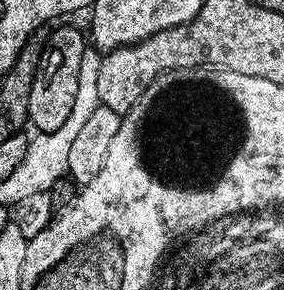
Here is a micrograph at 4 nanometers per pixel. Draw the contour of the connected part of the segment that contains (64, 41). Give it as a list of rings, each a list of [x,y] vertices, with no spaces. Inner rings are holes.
[[[59,25],[49,32],[48,42],[44,44],[44,58],[40,60],[40,69],[30,87],[28,121],[36,133],[58,131],[58,127],[66,123],[74,108],[74,99],[78,96],[78,71],[86,48],[86,37],[72,25]]]

